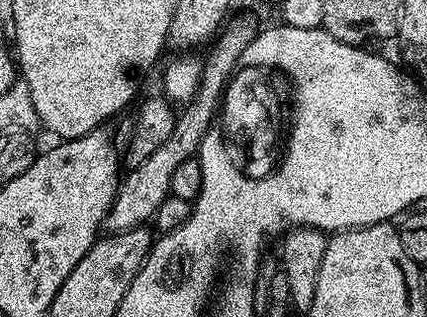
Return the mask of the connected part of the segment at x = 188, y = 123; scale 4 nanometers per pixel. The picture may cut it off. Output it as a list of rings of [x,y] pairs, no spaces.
[[[232,16],[224,24],[214,38],[213,44],[210,46],[211,54],[205,57],[203,74],[199,80],[197,91],[182,108],[183,113],[181,111],[176,116],[173,135],[169,135],[169,139],[165,139],[165,143],[161,143],[161,147],[157,147],[157,151],[153,151],[153,155],[149,155],[149,159],[128,168],[122,174],[119,190],[113,199],[111,210],[107,213],[105,229],[108,234],[124,233],[130,229],[138,229],[150,222],[154,218],[155,212],[161,207],[161,203],[165,203],[165,199],[171,196],[173,174],[177,172],[177,167],[181,167],[181,163],[192,160],[198,154],[209,127],[220,112],[225,100],[225,90],[239,69],[241,55],[245,55],[245,47],[249,47],[249,43],[253,43],[257,32],[257,24],[255,25],[253,18],[234,17]]]

